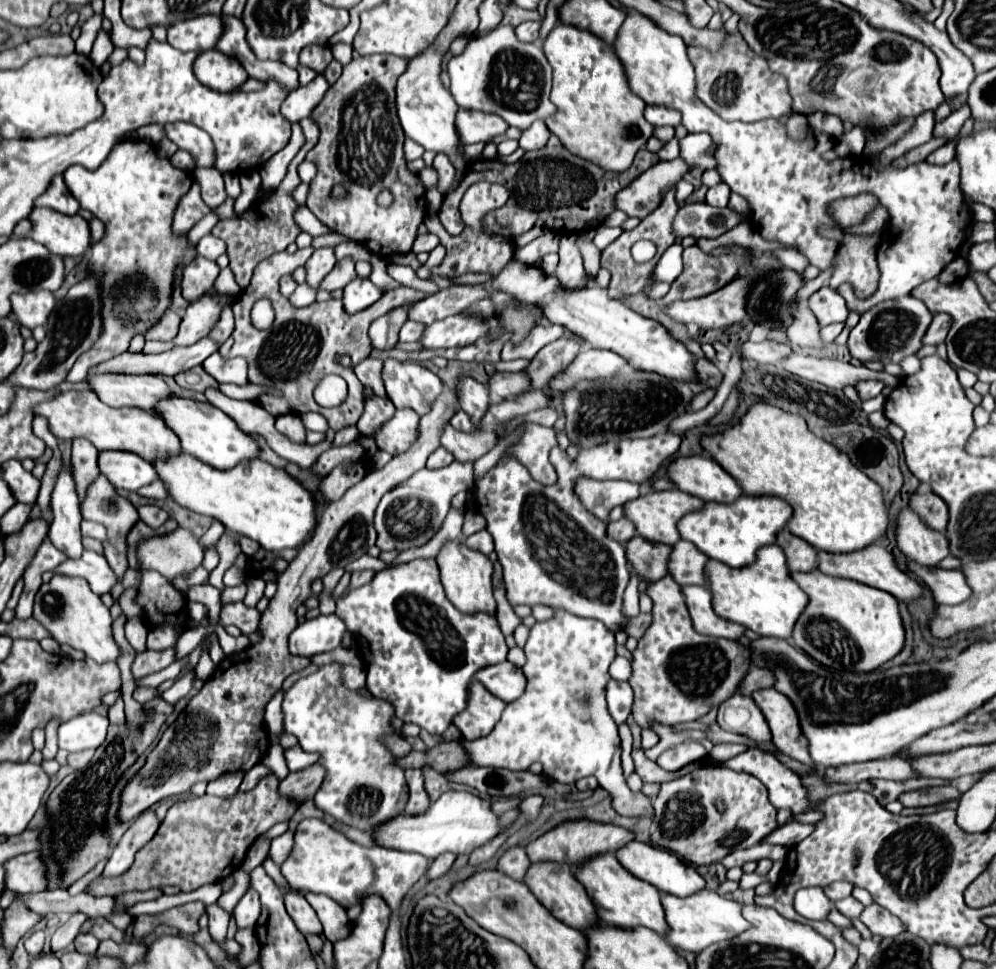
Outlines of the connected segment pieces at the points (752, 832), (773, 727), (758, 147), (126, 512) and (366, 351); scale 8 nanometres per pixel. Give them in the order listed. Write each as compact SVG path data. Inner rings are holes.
M722 767L700 769L700 771L696 771L696 773L690 773L688 777L682 777L682 779L670 781L670 783L662 783L656 799L652 801L652 807L654 807L654 819L652 819L652 827L650 827L650 843L652 843L652 845L658 845L658 847L662 847L662 849L668 849L668 851L672 851L672 853L678 853L684 861L690 861L692 865L710 865L710 863L716 863L716 861L720 861L722 857L726 857L730 851L734 851L738 843L740 843L740 847L752 847L752 845L756 845L764 835L768 835L772 829L776 829L776 809L774 809L772 803L768 801L766 787L764 787L754 775L736 773L736 771L732 771L732 769L722 769ZM718 797L724 799L724 803L726 803L726 811L724 811L724 813L718 813L716 807L714 807L714 799L718 799Z
M774 687L754 691L752 699L768 721L774 747L778 751L782 751L784 755L814 767L810 763L810 757L806 751L806 739L800 733L798 717L796 717L796 711L794 711L790 699L782 693L778 693Z
M624 9L626 11L626 21L618 33L618 43L614 45L616 53L620 55L622 65L626 65L626 75L630 89L640 95L648 105L662 105L668 109L674 109L682 113L682 125L692 133L692 131L706 131L710 133L716 151L714 157L718 161L716 171L720 173L720 179L738 195L742 195L750 203L752 211L752 223L756 225L758 233L768 239L768 241L778 241L782 245L798 249L802 255L808 257L812 265L816 265L820 271L824 271L830 265L830 257L836 253L838 241L826 239L820 235L822 225L838 227L840 225L834 221L830 215L828 207L830 203L842 199L842 197L854 197L858 193L872 193L878 197L878 201L888 209L889 223L888 231L882 238L880 248L877 251L877 261L880 269L880 279L878 289L870 297L860 299L854 295L854 289L850 285L840 285L838 293L846 299L848 309L856 309L858 313L864 313L872 305L894 299L900 295L910 295L914 287L920 283L936 277L950 261L958 257L960 245L968 237L970 231L970 217L968 207L964 203L962 191L960 191L960 171L956 159L946 163L946 165L930 165L926 161L922 163L912 163L904 169L896 169L894 165L874 165L866 157L844 157L836 161L826 161L822 155L834 147L834 137L830 137L824 131L816 131L810 125L806 127L806 137L796 141L788 137L786 125L780 123L778 119L764 119L756 123L730 123L724 121L718 113L710 111L698 97L696 97L696 73L694 65L690 63L688 57L688 47L678 35L670 35L662 31L652 19L646 19L644 15L638 15L634 9Z
M98 475L98 479L94 479L94 483L90 483L90 487L86 491L86 499L82 501L82 517L88 519L88 521L102 523L108 529L108 541L104 543L104 555L108 559L108 565L112 567L112 571L118 577L118 583L110 591L114 599L114 604L110 608L110 612L113 621L115 621L122 613L118 600L120 599L120 595L124 593L122 575L128 569L128 563L126 563L126 535L132 529L132 525L138 521L138 511L136 511L136 507L126 497L120 497L116 493L116 489L112 487L112 483L108 483L108 479L104 475Z
M304 247L298 249L294 255L282 251L276 255L270 255L268 259L264 259L262 263L256 265L254 269L254 277L250 287L246 287L242 291L242 299L238 299L232 309L234 309L234 317L236 317L236 329L234 333L228 337L228 341L222 343L222 347L218 349L218 353L224 359L234 359L234 357L244 357L248 361L248 381L256 383L256 385L264 385L270 389L278 389L280 395L272 395L272 393L264 393L258 397L260 407L264 407L270 415L278 417L278 415L286 415L286 413L296 413L296 415L304 415L308 411L316 411L320 415L324 415L330 421L330 427L334 431L352 425L360 419L362 415L362 407L364 407L364 385L360 383L360 379L354 373L354 365L364 361L370 353L372 353L372 343L368 337L368 327L374 319L386 315L388 311L406 305L406 303L414 303L424 299L426 295L420 291L414 291L410 287L398 287L392 291L386 291L378 303L370 305L366 311L348 315L344 311L344 305L340 299L332 299L328 303L312 303L310 307L302 307L296 309L290 305L290 301L286 297L280 295L278 291L278 281L284 273L294 271L298 265L304 265L308 261L308 257L314 253L312 247ZM254 295L268 295L272 299L274 311L276 311L276 319L274 325L266 331L256 329L250 323L250 309L252 303L258 299ZM338 355L350 355L352 357L352 365L344 367L336 361ZM326 373L336 373L340 377L346 379L348 383L348 397L342 405L338 407L320 407L314 397L312 391L316 387L316 383L326 375Z

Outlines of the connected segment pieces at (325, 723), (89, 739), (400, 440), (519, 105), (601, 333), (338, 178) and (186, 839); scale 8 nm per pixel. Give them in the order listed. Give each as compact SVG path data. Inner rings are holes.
M328 663L320 667L316 673L308 677L300 677L284 693L282 713L284 713L284 729L276 735L270 735L270 746L280 743L280 735L290 733L300 741L300 747L304 751L320 755L318 763L326 769L326 777L314 795L316 807L330 813L338 821L358 827L362 831L370 831L374 825L384 823L386 819L404 811L404 803L408 799L404 769L398 767L398 757L386 747L382 739L386 735L394 735L394 727L392 727L394 707L390 703L386 703L384 699L362 695L360 691L354 691L354 689L348 689L342 683L342 665Z
M86 711L58 727L58 747L66 749L68 753L96 749L106 739L108 717Z
M396 409L392 419L382 423L382 427L378 427L378 431L374 431L372 437L378 449L398 455L412 445L412 441L416 439L416 429L418 429L418 413L410 409Z
M498 25L488 35L472 39L462 55L450 59L450 93L458 107L500 115L508 125L518 129L526 129L556 111L550 101L550 87L552 67L544 57L542 45L520 43L514 27Z
M510 261L490 285L498 291L512 295L520 303L538 303L552 323L564 325L596 349L608 349L618 355L624 355L624 359L638 371L658 373L666 379L684 383L696 381L696 359L682 341L670 337L666 327L662 327L658 321L646 319L640 313L628 309L622 301L610 299L606 289L598 285L568 291L558 287L558 281L554 277L544 275L536 267L524 267L518 261Z
M380 53L352 59L344 67L340 79L310 113L310 119L320 127L320 139L306 155L308 161L318 165L318 175L310 183L306 207L324 225L362 243L384 259L412 249L418 225L426 215L426 197L418 175L410 173L408 181L400 179L406 167L402 153L406 137L396 117L394 87L406 67L408 59L398 59L396 55ZM336 183L342 183L350 191L348 199L330 199L330 189ZM380 189L390 189L394 193L390 209L376 205Z
M274 773L260 779L258 787L246 793L236 793L232 799L194 797L174 803L162 821L154 839L144 845L134 865L120 877L98 877L86 891L90 895L116 895L134 889L154 889L160 885L176 885L182 891L194 891L202 885L218 883L242 867L244 855L254 839L272 825L288 821L298 805L278 795L278 777Z

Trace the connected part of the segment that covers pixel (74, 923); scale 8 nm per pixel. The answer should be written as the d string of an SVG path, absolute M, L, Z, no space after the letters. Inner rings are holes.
M72 913L72 917L70 917L64 925L60 925L60 927L56 929L56 933L52 935L52 949L60 953L64 947L72 945L74 937L78 935L80 925L82 925L86 919L88 919L88 917L86 917L84 913Z

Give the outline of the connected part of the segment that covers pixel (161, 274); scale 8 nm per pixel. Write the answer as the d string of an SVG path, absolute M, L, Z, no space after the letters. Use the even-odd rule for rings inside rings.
M128 139L112 149L100 169L88 171L82 165L72 165L64 171L64 181L82 209L92 211L106 225L106 237L94 243L88 255L90 269L102 273L104 333L70 369L66 381L78 383L86 379L94 363L124 353L132 337L152 327L168 309L176 265L180 261L188 265L196 257L186 237L172 235L170 227L178 201L190 191L194 179L192 173L176 169L168 159L162 159L150 143Z

